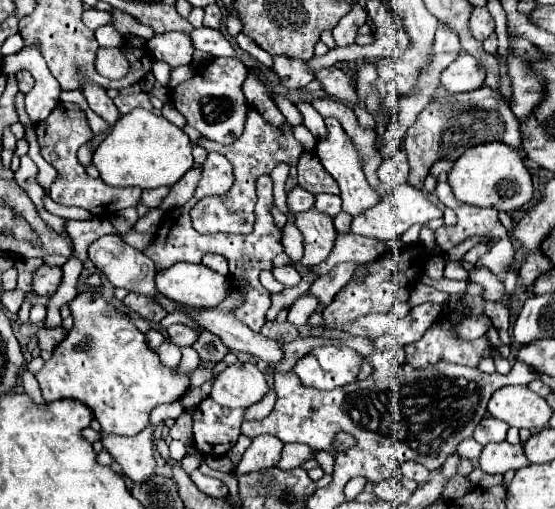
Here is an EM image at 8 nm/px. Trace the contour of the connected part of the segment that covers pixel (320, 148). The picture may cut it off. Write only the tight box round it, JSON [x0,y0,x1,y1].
[315,117,379,217]

